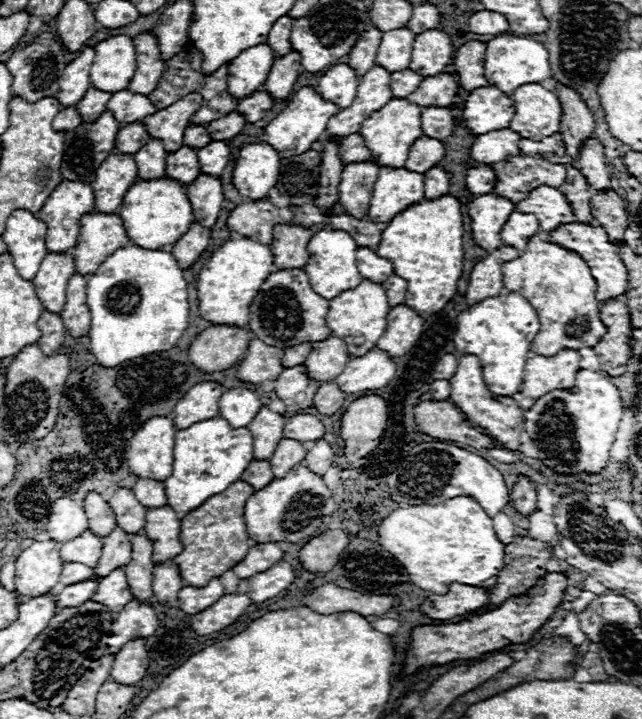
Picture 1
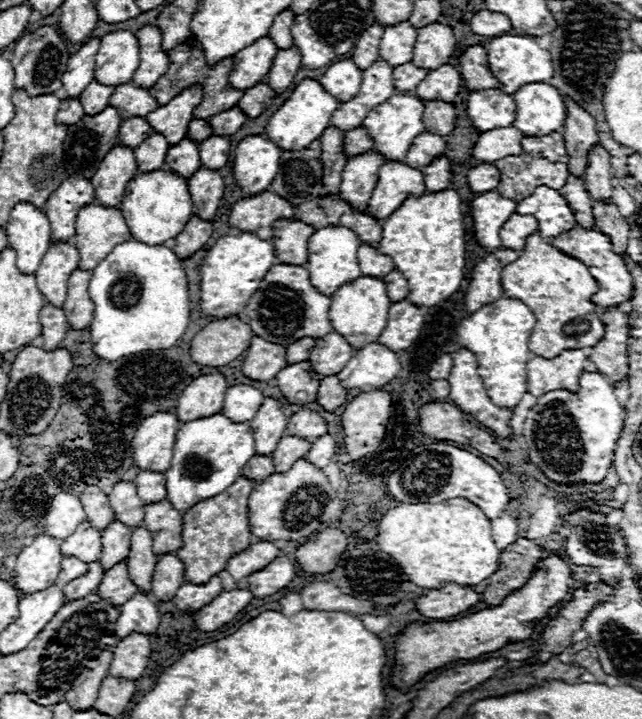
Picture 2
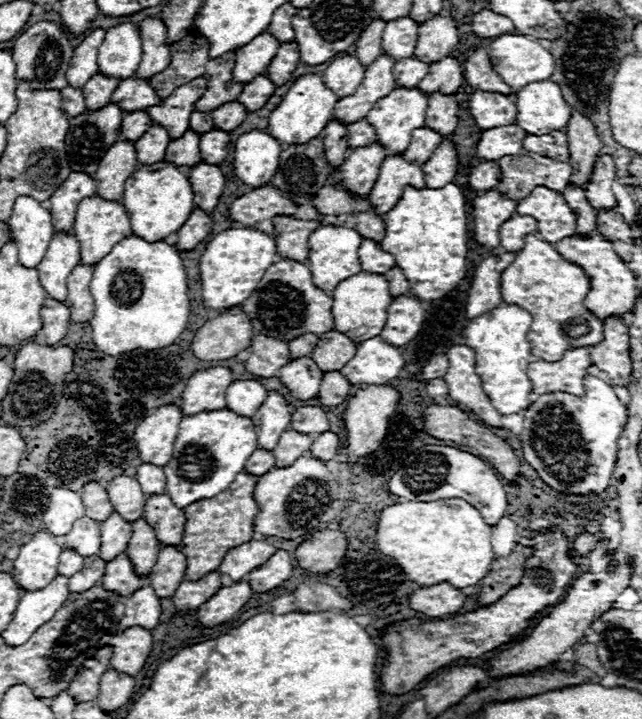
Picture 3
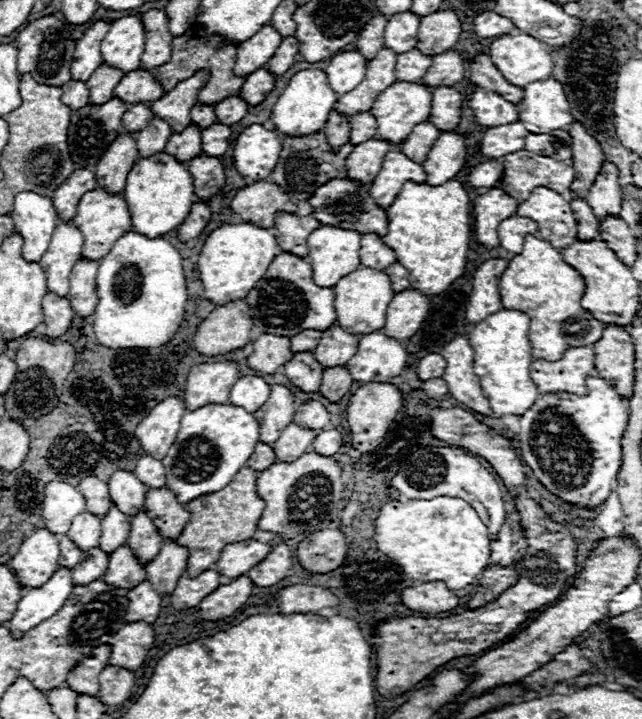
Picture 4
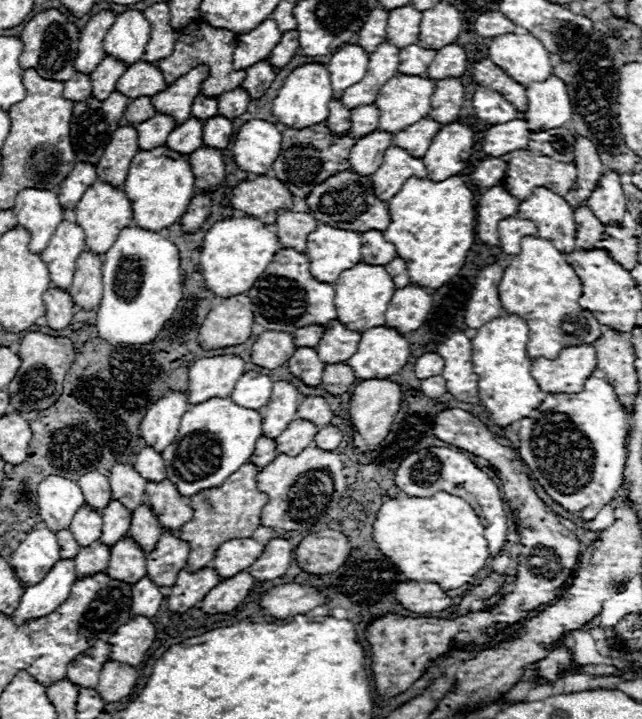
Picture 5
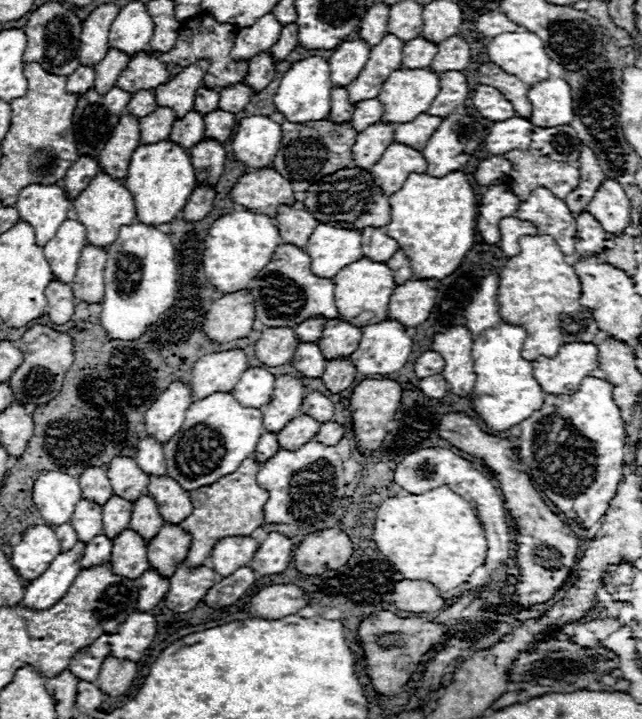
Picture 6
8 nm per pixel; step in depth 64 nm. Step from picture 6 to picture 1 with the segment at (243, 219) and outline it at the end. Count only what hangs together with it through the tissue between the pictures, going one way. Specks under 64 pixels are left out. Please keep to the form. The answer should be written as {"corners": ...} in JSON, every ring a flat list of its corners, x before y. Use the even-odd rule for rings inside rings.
{"corners":[[252,238,224,242,206,262,198,274,198,302,200,318,212,324,224,326,248,326,250,306,264,280,274,272,274,256,270,246,264,246]]}

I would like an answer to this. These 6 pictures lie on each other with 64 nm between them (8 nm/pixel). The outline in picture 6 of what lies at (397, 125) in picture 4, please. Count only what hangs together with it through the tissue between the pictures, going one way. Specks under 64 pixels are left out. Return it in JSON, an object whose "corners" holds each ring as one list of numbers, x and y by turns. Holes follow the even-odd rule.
{"corners":[[400,68,392,72,392,76,388,76,388,80,382,84,382,90,378,92,378,100,384,106,382,122,412,122,416,116,424,114,430,108,438,90,438,74,430,72,430,68]]}

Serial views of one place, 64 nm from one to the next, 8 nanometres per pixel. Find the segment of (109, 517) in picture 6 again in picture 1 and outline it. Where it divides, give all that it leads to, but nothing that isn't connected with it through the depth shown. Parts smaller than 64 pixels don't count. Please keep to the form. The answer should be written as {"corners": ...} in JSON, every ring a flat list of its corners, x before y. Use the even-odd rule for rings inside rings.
{"corners":[[116,528,112,534,108,534,104,538,104,548,102,548,102,556,98,560,98,566,94,568,94,574,104,578,108,576,112,570,122,568,128,564,132,554,132,546,130,546,130,536]]}

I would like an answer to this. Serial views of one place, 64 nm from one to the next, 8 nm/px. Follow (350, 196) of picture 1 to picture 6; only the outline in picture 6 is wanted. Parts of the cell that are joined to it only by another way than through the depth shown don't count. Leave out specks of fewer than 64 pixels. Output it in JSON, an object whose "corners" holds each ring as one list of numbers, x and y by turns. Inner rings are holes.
{"corners":[[378,122,370,128,366,128,364,132,360,132,356,136,356,144,352,146,352,160,358,168,370,170,380,156,384,154,384,150,388,148,388,144,394,142,394,126]]}

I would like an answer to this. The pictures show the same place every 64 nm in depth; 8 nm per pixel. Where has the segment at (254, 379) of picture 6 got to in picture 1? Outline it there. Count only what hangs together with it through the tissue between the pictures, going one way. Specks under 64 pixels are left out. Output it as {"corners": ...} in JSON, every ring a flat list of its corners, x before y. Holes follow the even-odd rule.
{"corners":[[230,388,220,398,220,416,228,420,232,428,248,426,256,412,260,412,262,402,260,398,244,388]]}

